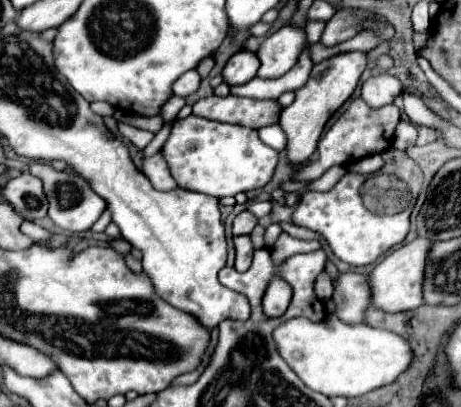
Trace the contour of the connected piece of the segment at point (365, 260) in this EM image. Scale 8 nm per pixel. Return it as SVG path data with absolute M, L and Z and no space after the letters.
M346 173L330 191L326 193L304 193L302 201L298 203L292 219L294 225L312 229L328 241L332 253L350 265L362 267L374 263L380 255L384 255L394 245L402 243L408 229L410 229L410 207L396 213L396 215L376 215L368 211L360 197L360 187L366 181L362 175Z

